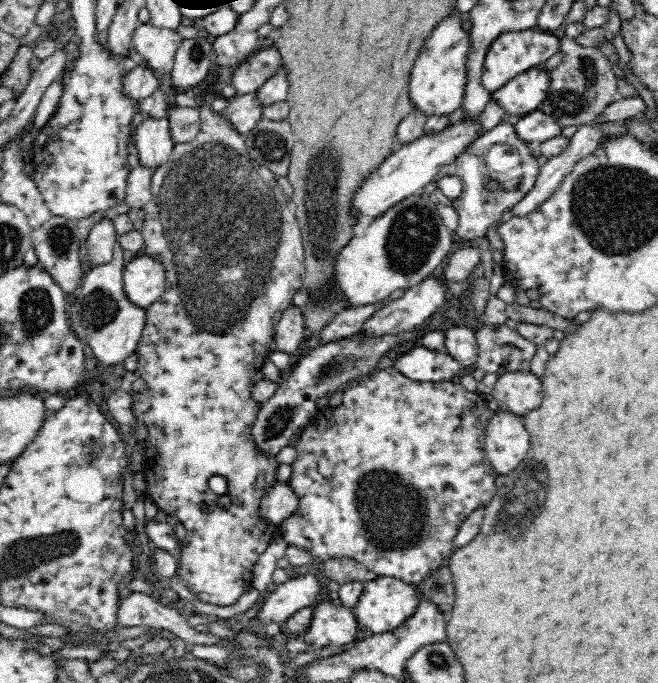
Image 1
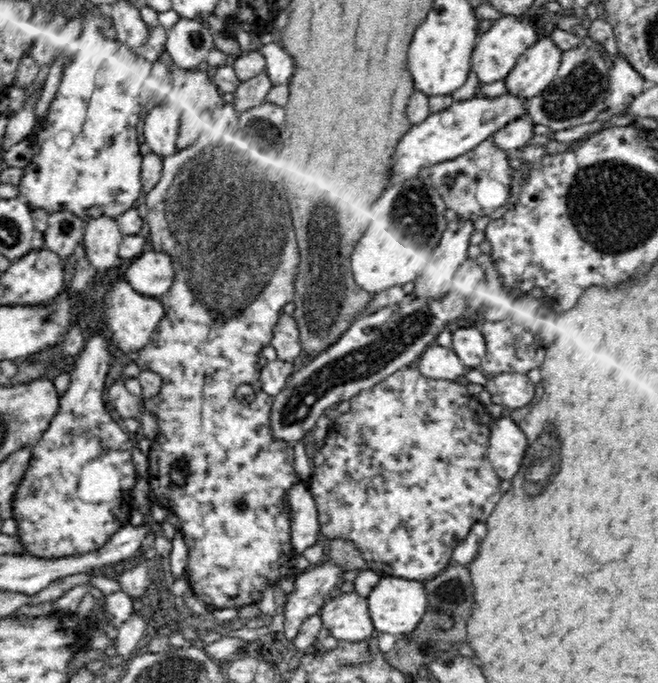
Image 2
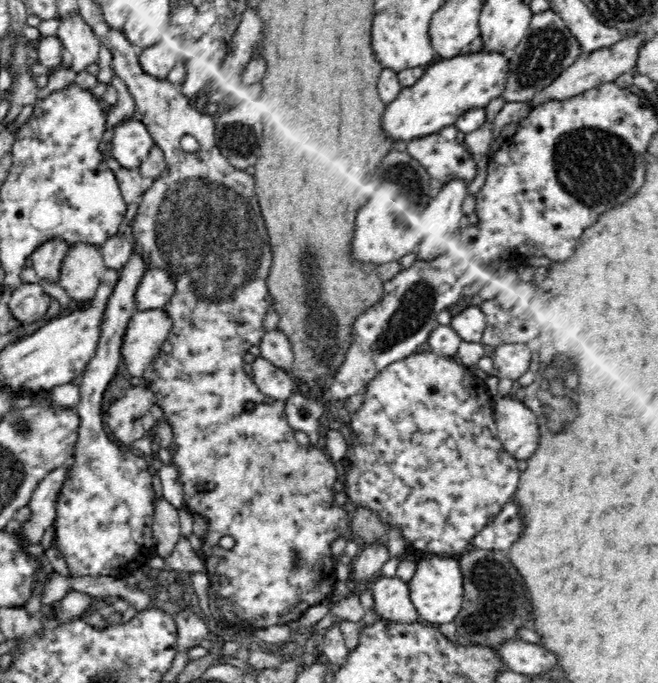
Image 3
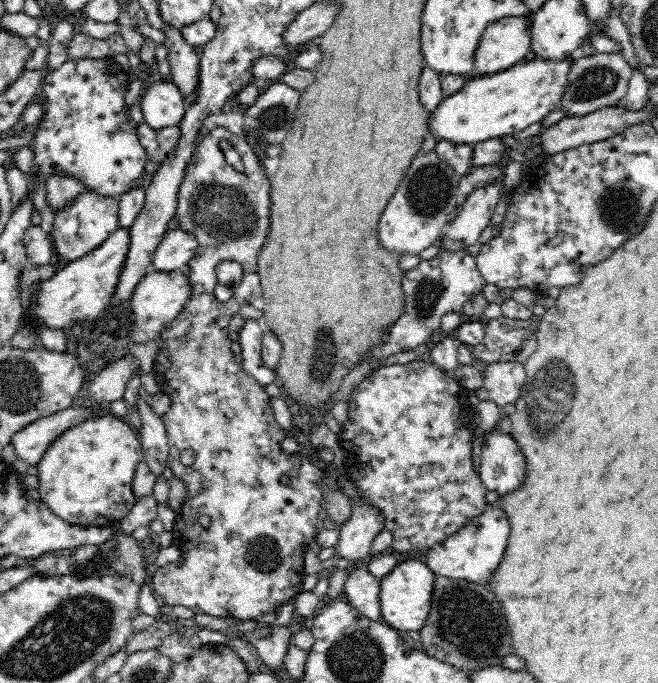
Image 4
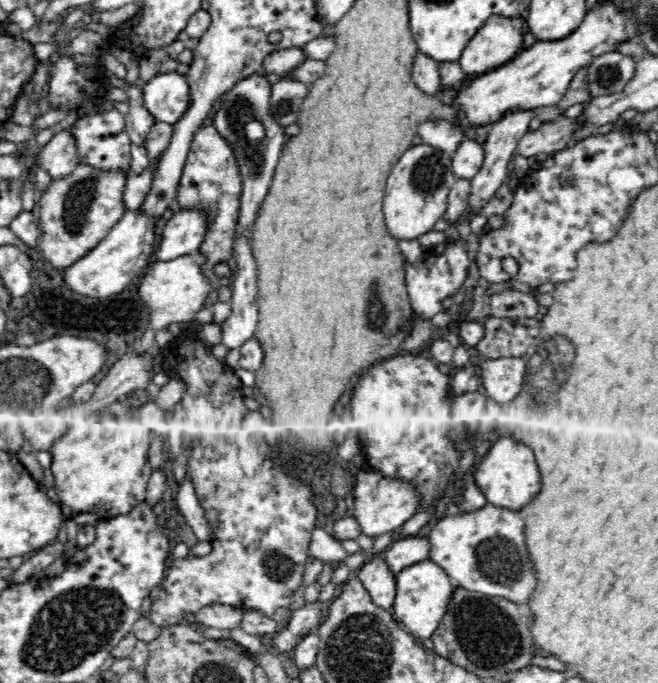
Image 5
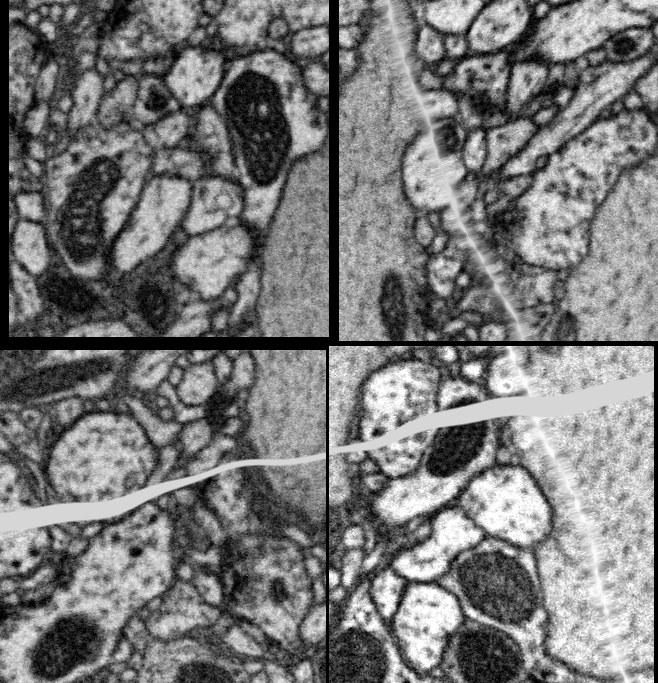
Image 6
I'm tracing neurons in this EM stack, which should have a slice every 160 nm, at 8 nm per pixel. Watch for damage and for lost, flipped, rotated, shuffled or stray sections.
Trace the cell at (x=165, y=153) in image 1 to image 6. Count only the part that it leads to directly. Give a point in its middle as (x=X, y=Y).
(x=196, y=73)

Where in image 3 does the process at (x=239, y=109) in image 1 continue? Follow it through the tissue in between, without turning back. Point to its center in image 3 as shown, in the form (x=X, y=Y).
(x=249, y=33)

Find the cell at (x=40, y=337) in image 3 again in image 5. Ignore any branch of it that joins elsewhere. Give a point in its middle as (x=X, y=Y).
(x=118, y=259)

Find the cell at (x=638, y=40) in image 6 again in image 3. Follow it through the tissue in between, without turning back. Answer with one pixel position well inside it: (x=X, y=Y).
(x=550, y=48)

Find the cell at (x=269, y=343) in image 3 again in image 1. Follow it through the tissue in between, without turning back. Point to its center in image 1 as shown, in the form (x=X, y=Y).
(x=290, y=328)

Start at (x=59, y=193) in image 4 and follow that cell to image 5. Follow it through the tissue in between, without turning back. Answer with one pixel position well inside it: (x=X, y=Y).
(x=59, y=158)

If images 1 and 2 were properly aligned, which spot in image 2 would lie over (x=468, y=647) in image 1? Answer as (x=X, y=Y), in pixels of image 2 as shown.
(x=472, y=649)

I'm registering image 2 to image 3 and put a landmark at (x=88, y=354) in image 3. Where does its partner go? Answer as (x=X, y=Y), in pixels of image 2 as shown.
(x=90, y=318)

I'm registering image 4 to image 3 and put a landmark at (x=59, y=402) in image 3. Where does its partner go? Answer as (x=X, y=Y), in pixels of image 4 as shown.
(x=50, y=360)

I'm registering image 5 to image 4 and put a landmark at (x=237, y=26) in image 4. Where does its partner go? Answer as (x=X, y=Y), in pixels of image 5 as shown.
(x=232, y=26)

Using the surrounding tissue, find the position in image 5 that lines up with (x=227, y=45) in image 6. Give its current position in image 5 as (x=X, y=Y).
(x=215, y=56)

